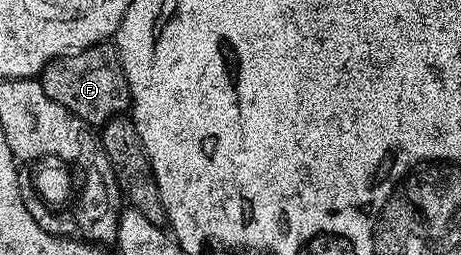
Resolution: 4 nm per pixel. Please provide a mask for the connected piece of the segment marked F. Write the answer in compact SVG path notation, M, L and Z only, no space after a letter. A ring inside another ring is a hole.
M100 41L95 46L98 49L98 55L94 55L90 63L87 62L83 51L69 55L64 57L66 67L58 67L58 71L62 71L58 79L40 79L40 82L46 96L60 104L75 119L86 125L89 123L105 125L110 119L125 116L129 112L130 90L128 81L124 77L117 46L110 41ZM106 51L110 51L110 58L106 57Z

